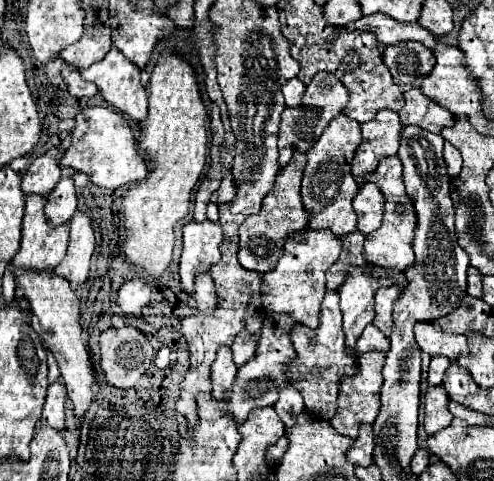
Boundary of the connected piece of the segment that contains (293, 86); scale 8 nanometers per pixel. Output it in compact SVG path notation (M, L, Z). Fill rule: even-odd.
M293 77L289 79L285 85L283 85L283 97L285 97L285 105L291 109L291 107L299 107L301 105L301 99L303 99L303 93L305 93L305 85Z

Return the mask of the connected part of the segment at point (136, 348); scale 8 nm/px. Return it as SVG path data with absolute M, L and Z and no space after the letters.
M121 327L121 329L107 329L99 337L99 349L101 349L101 369L105 373L105 381L119 389L131 389L137 385L139 377L153 365L157 351L149 343L147 335L135 327Z

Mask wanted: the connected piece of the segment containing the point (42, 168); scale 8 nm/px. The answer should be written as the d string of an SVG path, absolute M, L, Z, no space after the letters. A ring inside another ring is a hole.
M51 147L45 155L37 157L23 175L21 181L23 193L49 195L61 177L61 165L59 165L61 155L63 155L61 147Z

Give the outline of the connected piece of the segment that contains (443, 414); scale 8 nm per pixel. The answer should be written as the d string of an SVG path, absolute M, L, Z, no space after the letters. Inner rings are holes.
M443 385L429 387L425 393L425 431L427 435L435 435L451 423L451 413L447 409L447 393Z

